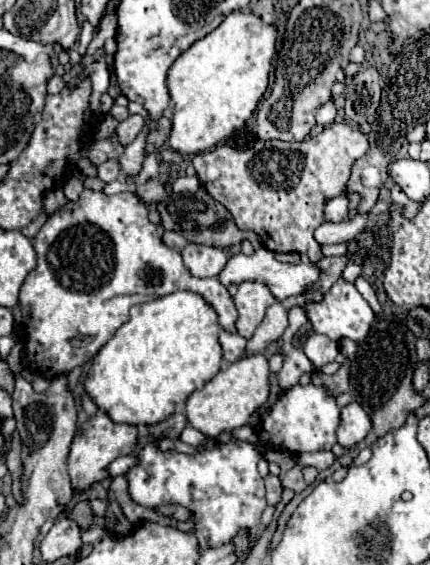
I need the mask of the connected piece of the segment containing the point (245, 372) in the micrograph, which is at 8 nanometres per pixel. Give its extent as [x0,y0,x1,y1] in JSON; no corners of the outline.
[186,355,270,437]

